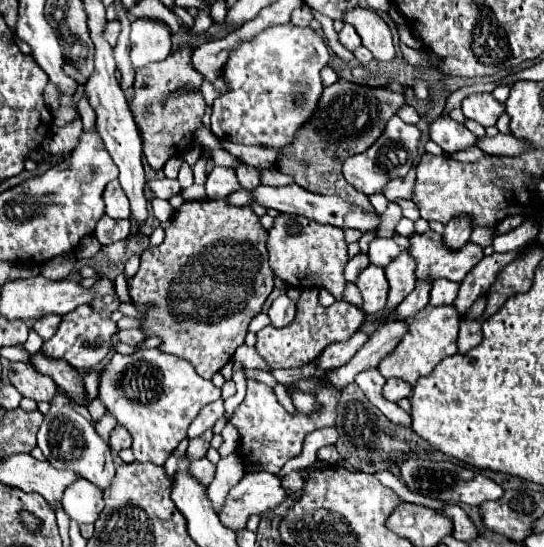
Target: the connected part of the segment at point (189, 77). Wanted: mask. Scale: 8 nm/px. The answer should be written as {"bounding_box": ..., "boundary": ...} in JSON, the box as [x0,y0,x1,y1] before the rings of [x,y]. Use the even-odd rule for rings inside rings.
{"bounding_box":[130,45,204,169],"boundary":[[[180,45],[178,49],[172,51],[172,55],[166,61],[136,71],[134,81],[136,95],[130,103],[130,109],[142,131],[146,159],[154,169],[162,169],[170,157],[178,157],[188,145],[192,145],[194,131],[202,127],[204,99],[200,99],[202,95],[198,91],[202,75],[198,71],[192,71],[192,67],[188,65],[190,51],[192,51],[190,45]],[[186,83],[194,85],[194,93],[182,97],[168,97],[168,91],[180,88]]]}

